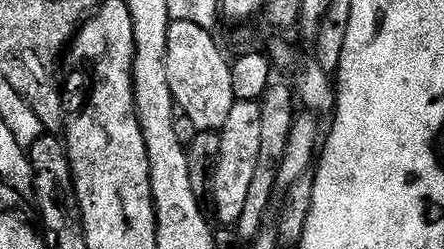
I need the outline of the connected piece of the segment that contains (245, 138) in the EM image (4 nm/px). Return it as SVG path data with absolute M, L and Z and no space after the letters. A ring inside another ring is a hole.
M235 101L228 120L220 130L220 159L214 172L214 196L212 206L218 216L218 225L237 226L240 214L244 212L244 203L248 200L248 186L252 184L252 175L256 172L256 159L260 155L260 115L261 101Z

